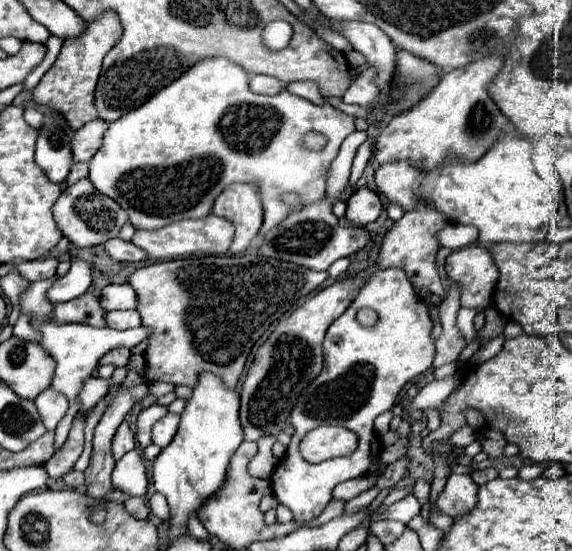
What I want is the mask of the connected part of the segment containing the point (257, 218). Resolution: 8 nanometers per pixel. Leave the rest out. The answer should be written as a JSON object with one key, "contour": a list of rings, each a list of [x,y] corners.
{"contour":[[[231,184],[213,204],[213,214],[223,216],[235,224],[233,254],[241,254],[249,248],[263,222],[263,206],[259,188],[255,184]]]}

